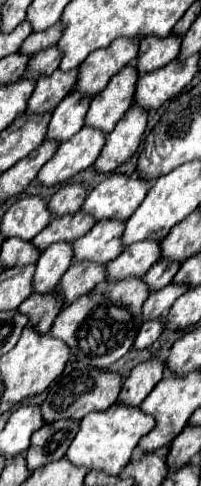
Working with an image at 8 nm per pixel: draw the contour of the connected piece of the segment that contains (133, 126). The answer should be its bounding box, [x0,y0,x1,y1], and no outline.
[93,106,147,174]

